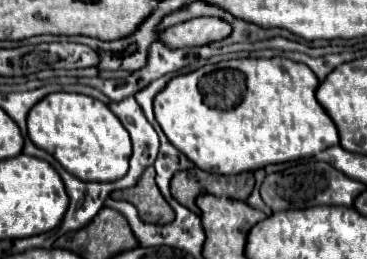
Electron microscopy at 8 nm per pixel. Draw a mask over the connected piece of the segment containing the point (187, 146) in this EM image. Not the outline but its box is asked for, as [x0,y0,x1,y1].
[153,57,339,175]

